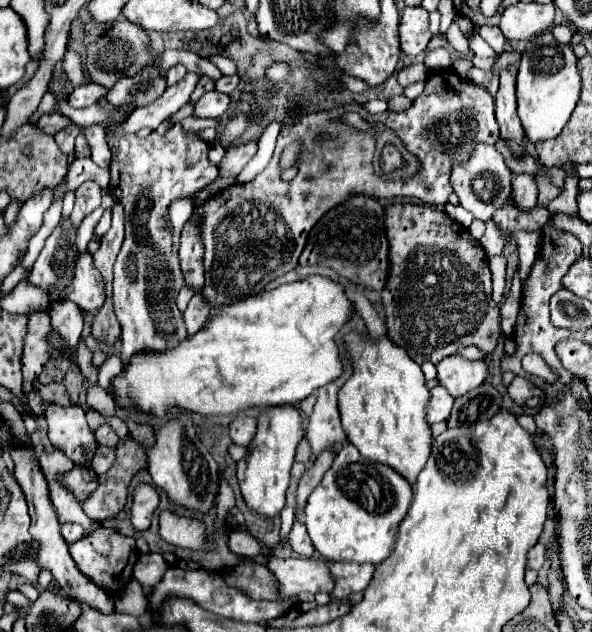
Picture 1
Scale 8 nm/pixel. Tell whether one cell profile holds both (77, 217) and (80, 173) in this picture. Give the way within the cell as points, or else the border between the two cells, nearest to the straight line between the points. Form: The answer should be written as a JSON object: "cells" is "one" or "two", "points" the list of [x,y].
{"cells":"two","points":[[75,192],[78,189],[78,186],[80,186],[80,184],[84,184],[87,182],[99,184],[102,191]]}

